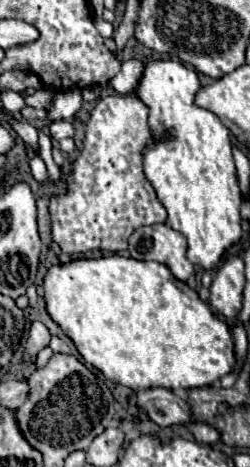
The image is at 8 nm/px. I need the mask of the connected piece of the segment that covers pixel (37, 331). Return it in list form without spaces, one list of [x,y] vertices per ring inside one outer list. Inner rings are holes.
[[[31,322],[31,326],[29,326],[29,338],[27,338],[27,350],[25,350],[27,352],[25,362],[33,362],[37,352],[43,346],[49,344],[49,338],[51,338],[51,334],[49,334],[47,326],[43,326],[41,322]]]

